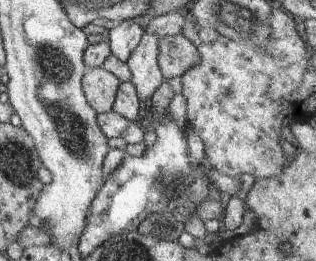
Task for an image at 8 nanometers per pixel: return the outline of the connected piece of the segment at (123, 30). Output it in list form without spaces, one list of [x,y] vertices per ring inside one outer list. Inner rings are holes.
[[[131,20],[116,23],[110,29],[109,34],[110,54],[117,57],[120,61],[127,63],[127,59],[131,57],[131,53],[139,45],[144,31],[144,28],[139,27],[137,23],[133,23]]]

